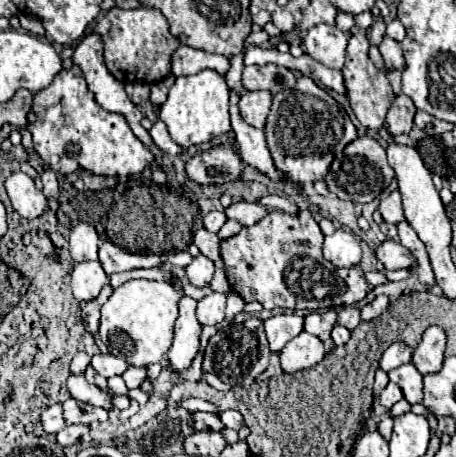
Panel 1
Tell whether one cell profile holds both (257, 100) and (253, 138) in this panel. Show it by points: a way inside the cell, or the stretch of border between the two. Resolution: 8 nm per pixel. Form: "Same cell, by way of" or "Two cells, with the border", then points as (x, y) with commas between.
Two cells, with the border (240, 96), (238, 107), (242, 119), (248, 125), (251, 125), (256, 129), (265, 130)

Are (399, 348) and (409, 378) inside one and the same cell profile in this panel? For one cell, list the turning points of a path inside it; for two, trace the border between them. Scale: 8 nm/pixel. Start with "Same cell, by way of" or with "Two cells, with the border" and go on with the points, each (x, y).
Two cells, with the border (388, 374), (390, 371), (393, 371), (394, 369), (400, 367), (400, 365), (405, 365), (406, 363), (411, 362)

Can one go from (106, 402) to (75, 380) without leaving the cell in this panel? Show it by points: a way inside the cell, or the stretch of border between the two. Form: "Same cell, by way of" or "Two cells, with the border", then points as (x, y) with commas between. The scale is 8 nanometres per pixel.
Same cell, by way of (90, 393)

